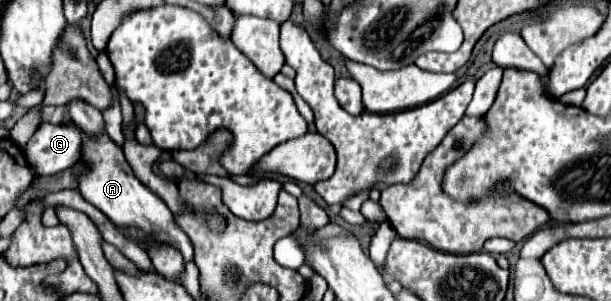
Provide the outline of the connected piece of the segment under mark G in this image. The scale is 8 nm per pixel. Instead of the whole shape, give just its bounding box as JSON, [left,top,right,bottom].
[25,122,83,176]

